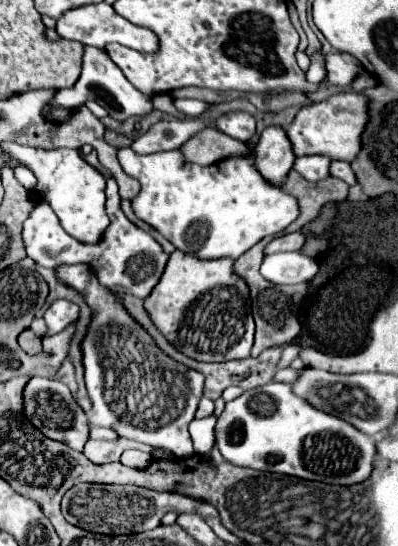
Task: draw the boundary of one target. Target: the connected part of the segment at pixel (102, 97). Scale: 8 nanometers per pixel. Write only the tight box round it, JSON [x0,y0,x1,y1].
[43,46,153,120]

